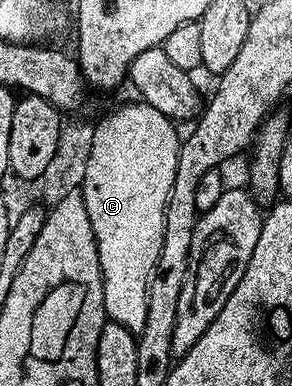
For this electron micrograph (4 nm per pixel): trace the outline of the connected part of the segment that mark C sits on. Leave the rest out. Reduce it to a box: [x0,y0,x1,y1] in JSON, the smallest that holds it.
[80,101,180,333]

